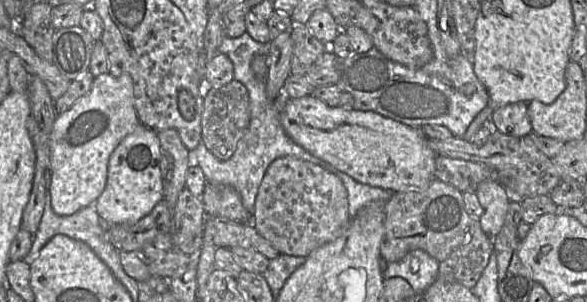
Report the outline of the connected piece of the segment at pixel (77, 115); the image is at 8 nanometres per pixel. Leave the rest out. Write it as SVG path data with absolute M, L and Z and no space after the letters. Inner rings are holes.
M129 74L94 77L89 91L56 117L49 136L51 150L51 206L60 216L72 215L94 205L106 186L109 158L122 141L142 124L134 107L133 81Z

